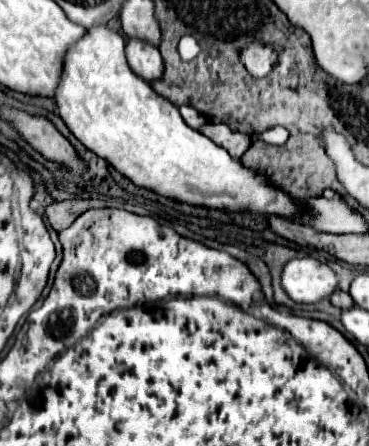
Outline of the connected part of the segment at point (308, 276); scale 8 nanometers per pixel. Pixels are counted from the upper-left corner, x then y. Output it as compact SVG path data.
M312 257L290 259L282 269L282 287L296 303L318 303L336 289L336 273Z

